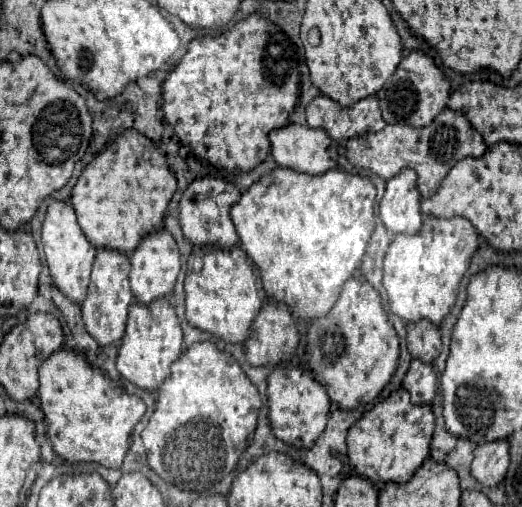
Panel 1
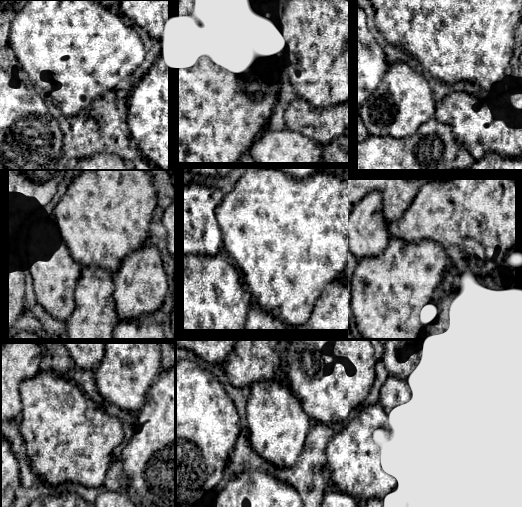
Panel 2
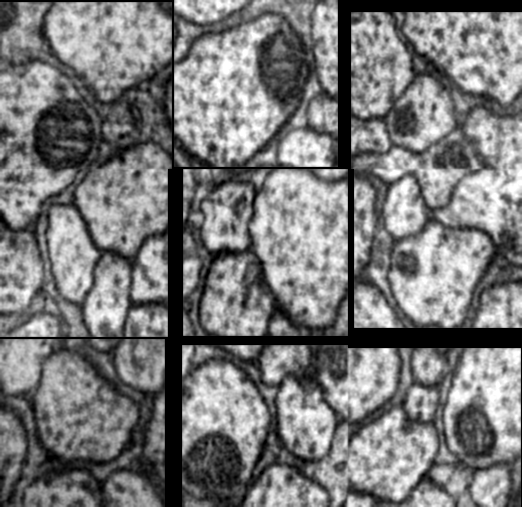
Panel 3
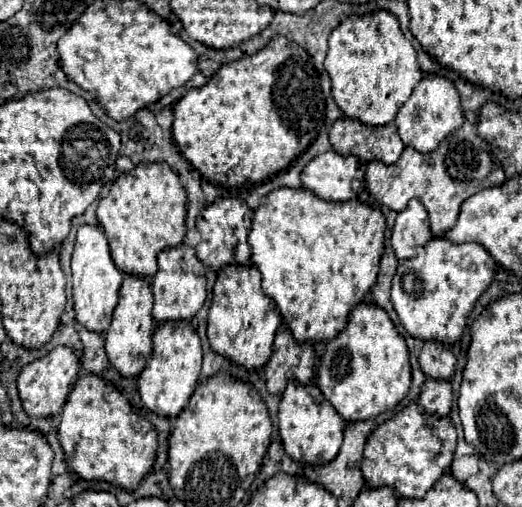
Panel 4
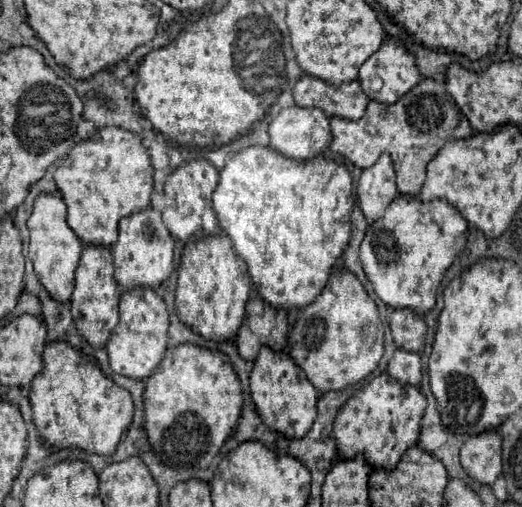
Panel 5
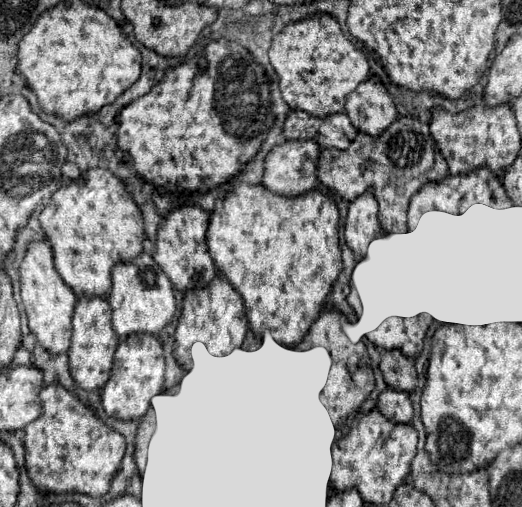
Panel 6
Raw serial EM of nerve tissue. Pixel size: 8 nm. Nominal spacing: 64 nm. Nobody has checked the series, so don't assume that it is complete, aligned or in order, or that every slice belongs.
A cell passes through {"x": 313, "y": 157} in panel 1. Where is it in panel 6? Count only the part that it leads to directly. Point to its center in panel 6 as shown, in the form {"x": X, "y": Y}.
{"x": 282, "y": 173}

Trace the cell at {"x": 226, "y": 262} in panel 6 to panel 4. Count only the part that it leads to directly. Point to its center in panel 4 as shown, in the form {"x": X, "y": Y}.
{"x": 319, "y": 258}

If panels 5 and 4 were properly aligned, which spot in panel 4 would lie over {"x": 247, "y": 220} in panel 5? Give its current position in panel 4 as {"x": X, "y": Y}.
{"x": 279, "y": 259}

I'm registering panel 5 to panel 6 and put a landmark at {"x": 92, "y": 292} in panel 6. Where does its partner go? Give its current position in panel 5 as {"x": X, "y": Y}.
{"x": 98, "y": 246}

